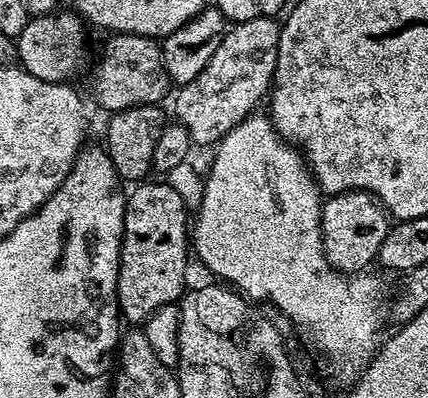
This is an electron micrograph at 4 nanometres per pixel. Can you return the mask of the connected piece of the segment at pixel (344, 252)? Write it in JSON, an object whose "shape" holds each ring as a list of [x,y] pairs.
{"shape":[[[337,192],[323,202],[323,252],[328,262],[344,274],[359,274],[379,259],[381,242],[389,227],[389,213],[370,192]]]}

